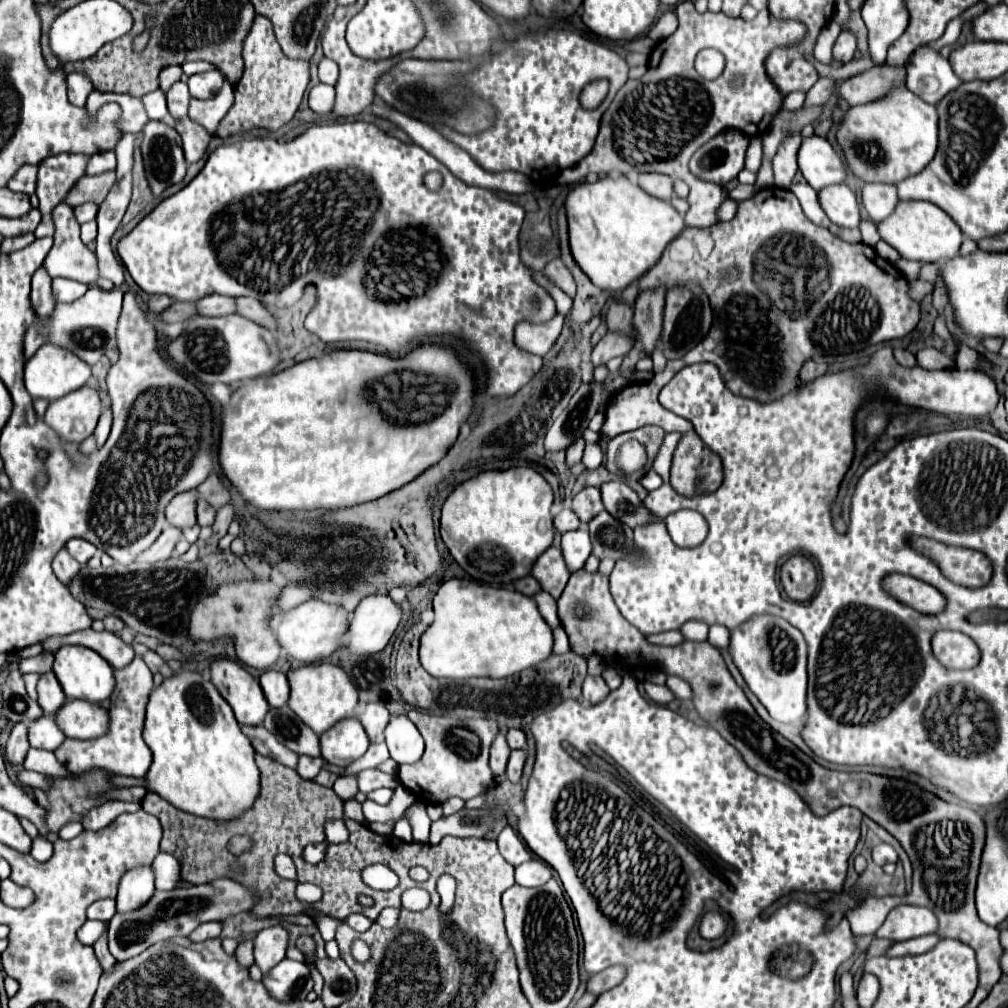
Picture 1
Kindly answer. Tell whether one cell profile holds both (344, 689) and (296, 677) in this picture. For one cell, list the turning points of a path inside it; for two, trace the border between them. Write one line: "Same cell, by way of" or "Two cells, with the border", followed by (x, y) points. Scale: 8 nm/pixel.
Same cell, by way of (320, 682)

